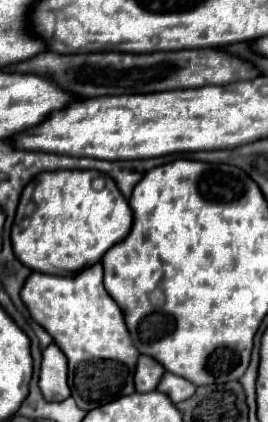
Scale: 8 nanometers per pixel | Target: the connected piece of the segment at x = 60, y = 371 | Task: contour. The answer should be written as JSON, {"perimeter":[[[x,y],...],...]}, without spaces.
{"perimeter":[[[55,344],[43,350],[39,388],[47,402],[61,402],[71,394],[67,384],[67,358]]]}

